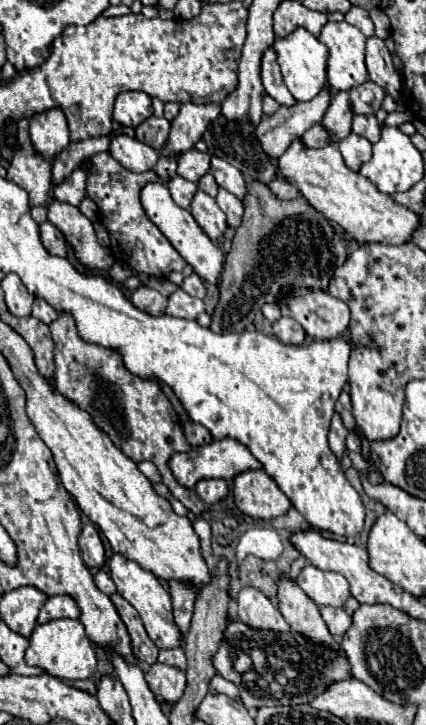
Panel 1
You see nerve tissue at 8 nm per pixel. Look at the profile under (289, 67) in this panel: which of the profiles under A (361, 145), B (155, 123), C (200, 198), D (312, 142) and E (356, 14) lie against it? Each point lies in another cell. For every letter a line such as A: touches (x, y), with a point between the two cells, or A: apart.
A: apart
B: apart
C: apart
D: apart
E: apart

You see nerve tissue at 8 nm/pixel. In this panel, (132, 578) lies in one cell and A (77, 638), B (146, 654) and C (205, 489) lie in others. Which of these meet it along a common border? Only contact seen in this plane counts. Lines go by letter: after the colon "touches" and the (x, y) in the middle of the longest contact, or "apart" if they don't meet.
A: apart
B: touches (139, 618)
C: apart

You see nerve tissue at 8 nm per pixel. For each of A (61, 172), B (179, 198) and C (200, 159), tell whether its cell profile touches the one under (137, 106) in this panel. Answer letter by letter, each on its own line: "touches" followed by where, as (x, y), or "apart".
A: touches (127, 126)
B: apart
C: apart

